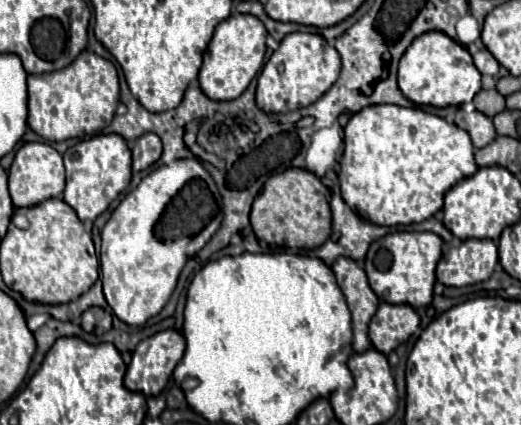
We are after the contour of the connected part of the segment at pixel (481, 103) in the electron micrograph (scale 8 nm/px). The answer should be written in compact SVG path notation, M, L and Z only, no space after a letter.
M481 90L473 102L475 102L475 108L489 118L505 110L505 98L497 90Z

